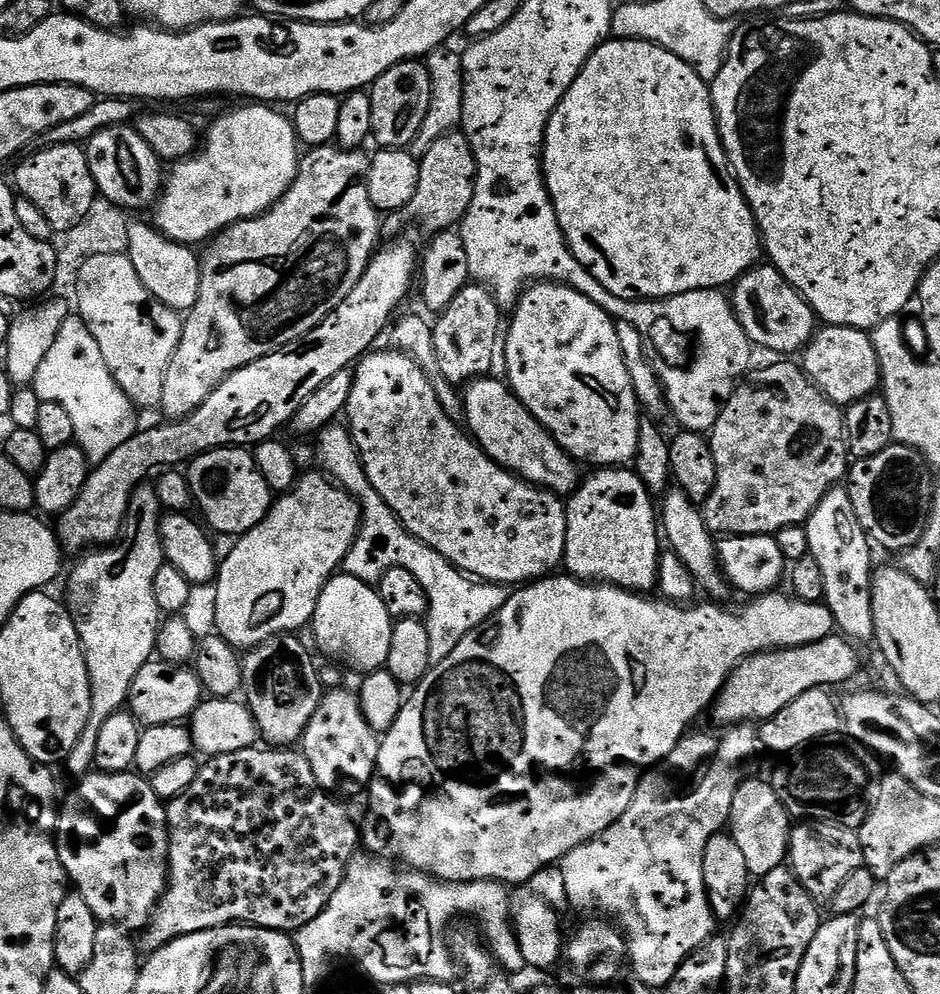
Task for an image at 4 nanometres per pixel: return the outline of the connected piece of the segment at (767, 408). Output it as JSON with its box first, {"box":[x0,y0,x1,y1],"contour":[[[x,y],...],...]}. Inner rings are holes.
{"box":[702,362,850,537],"contour":[[[784,362],[788,364],[768,364],[765,368],[760,368],[755,372],[755,370],[749,371],[747,375],[743,377],[737,383],[732,396],[730,399],[724,402],[724,409],[720,412],[720,417],[718,422],[712,428],[710,433],[710,443],[712,445],[712,453],[714,454],[714,462],[716,463],[716,481],[714,482],[714,490],[711,494],[705,498],[702,502],[702,511],[704,514],[704,521],[706,526],[714,534],[719,534],[721,537],[726,536],[771,536],[777,532],[781,532],[784,528],[795,528],[797,526],[803,525],[810,518],[810,514],[814,510],[814,506],[818,506],[818,502],[822,502],[822,498],[831,488],[837,487],[847,477],[848,469],[850,467],[850,453],[848,450],[848,441],[844,439],[844,414],[841,408],[841,405],[833,404],[831,400],[827,400],[824,397],[824,393],[817,390],[816,385],[809,380],[807,374],[805,374],[803,367],[796,362]]]}

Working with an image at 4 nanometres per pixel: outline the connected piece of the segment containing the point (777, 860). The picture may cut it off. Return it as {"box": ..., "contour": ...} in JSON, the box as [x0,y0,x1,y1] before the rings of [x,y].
{"box":[727,778,794,878],"contour":[[[745,778],[742,781],[734,794],[734,806],[728,815],[727,827],[746,857],[749,877],[759,878],[770,874],[770,870],[781,867],[787,861],[788,843],[794,824],[784,808],[784,803],[767,779]]]}

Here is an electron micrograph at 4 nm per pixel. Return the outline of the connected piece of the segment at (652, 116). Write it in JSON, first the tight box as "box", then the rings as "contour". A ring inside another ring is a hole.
{"box":[542,38,761,300],"contour":[[[609,38],[594,50],[594,54],[590,54],[578,78],[574,78],[570,90],[566,90],[560,104],[552,111],[548,129],[544,132],[542,171],[544,184],[548,187],[568,249],[611,296],[623,300],[664,300],[668,296],[703,288],[724,290],[735,284],[742,274],[757,267],[761,259],[760,227],[756,224],[752,207],[746,202],[744,191],[728,166],[728,156],[724,152],[724,143],[720,140],[709,85],[702,78],[698,78],[698,74],[694,74],[694,70],[686,66],[682,58],[670,54],[670,50],[660,48],[657,44],[651,44],[648,40]]]}

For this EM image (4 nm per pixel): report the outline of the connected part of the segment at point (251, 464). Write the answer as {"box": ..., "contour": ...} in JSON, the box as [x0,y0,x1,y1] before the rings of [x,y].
{"box":[186,446,272,538],"contour":[[[229,446],[203,452],[187,465],[186,475],[192,487],[195,507],[200,507],[200,512],[204,515],[203,523],[213,533],[225,532],[231,538],[239,538],[258,526],[272,509],[272,487],[266,482],[266,478],[262,478],[256,465],[256,457],[247,447]]]}

